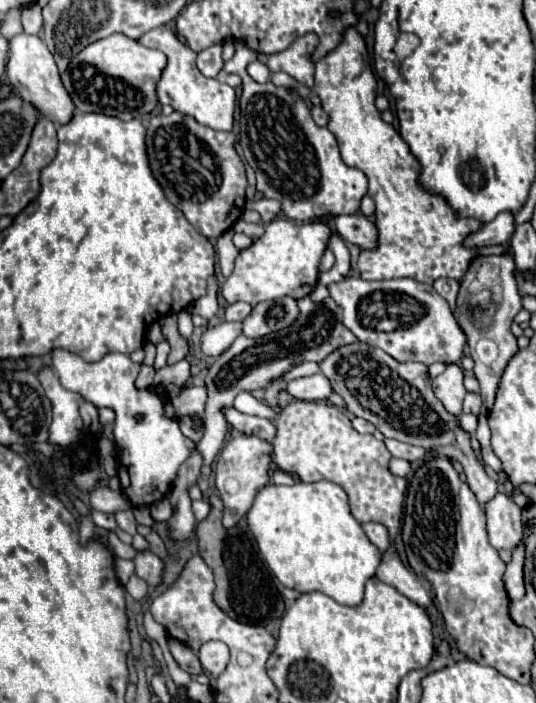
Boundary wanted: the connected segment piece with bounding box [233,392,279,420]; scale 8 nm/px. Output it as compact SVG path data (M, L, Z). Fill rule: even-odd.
M243 392L235 398L235 404L233 404L239 412L243 414L255 414L255 416L261 416L261 418L267 418L267 420L277 420L279 414L265 402L257 400L253 394L249 392Z

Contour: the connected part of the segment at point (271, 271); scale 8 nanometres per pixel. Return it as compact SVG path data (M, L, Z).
M277 218L265 224L265 234L257 238L249 248L241 250L235 260L233 274L221 286L221 294L227 304L247 302L251 306L263 300L275 300L291 296L295 300L307 296L317 286L319 262L327 248L331 230L323 222L299 224L289 218Z

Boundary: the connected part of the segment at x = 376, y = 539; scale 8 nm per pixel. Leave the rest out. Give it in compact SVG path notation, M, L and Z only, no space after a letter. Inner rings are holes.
M365 522L363 524L363 530L365 534L369 536L369 540L381 550L385 552L389 546L391 546L391 538L389 538L389 532L383 524L377 524L377 522Z

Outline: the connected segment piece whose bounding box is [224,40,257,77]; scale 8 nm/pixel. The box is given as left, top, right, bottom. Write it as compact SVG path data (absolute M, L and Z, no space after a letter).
M235 40L235 54L224 63L224 70L241 76L247 76L247 65L257 59L257 54L250 50L242 41Z

